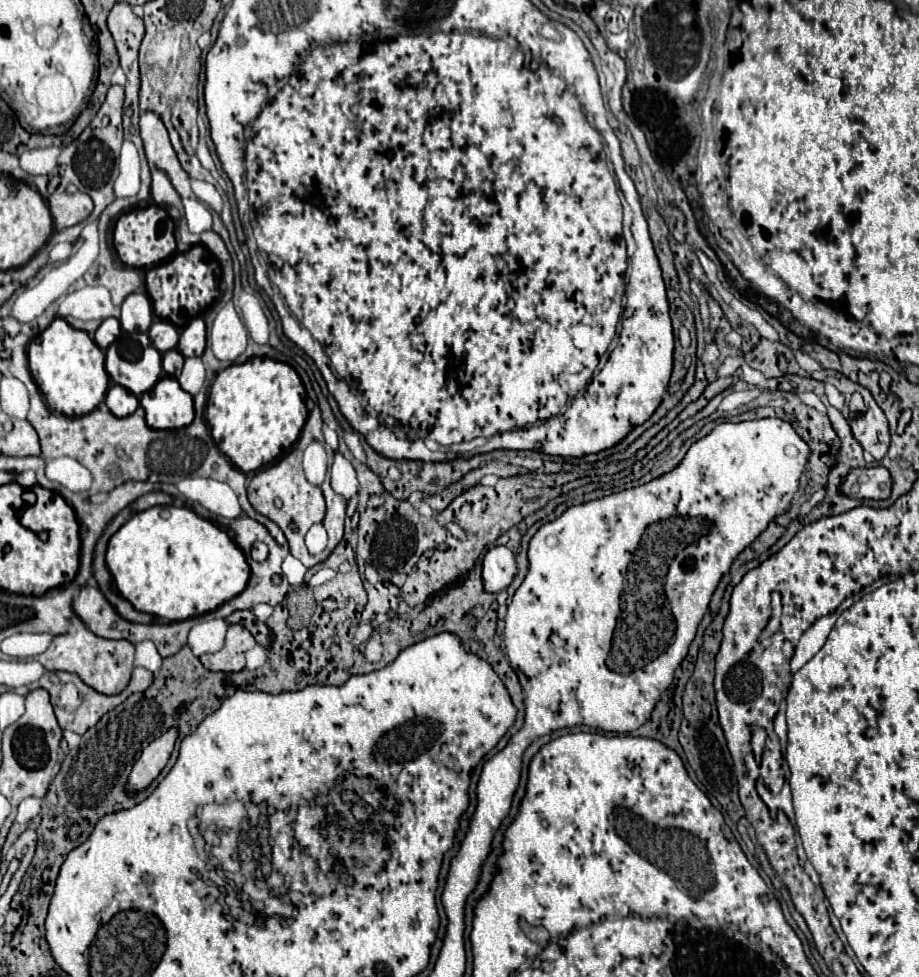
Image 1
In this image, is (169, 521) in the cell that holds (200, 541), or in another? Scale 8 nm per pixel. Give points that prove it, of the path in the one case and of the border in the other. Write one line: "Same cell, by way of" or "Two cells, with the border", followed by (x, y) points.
Same cell, by way of (185, 532)

